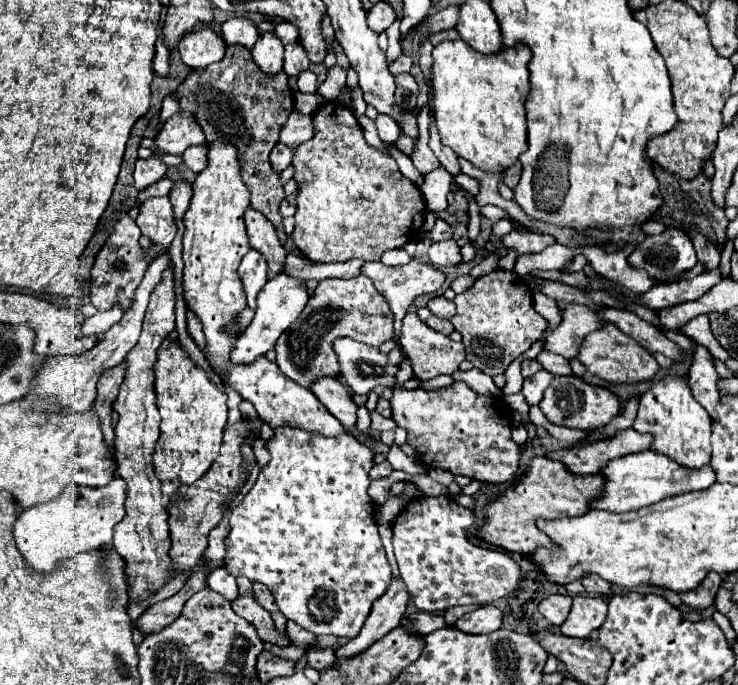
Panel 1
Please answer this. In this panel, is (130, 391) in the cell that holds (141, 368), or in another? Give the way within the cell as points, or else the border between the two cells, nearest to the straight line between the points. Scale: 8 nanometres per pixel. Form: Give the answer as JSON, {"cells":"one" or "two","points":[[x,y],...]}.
{"cells":"one","points":[[136,376]]}

